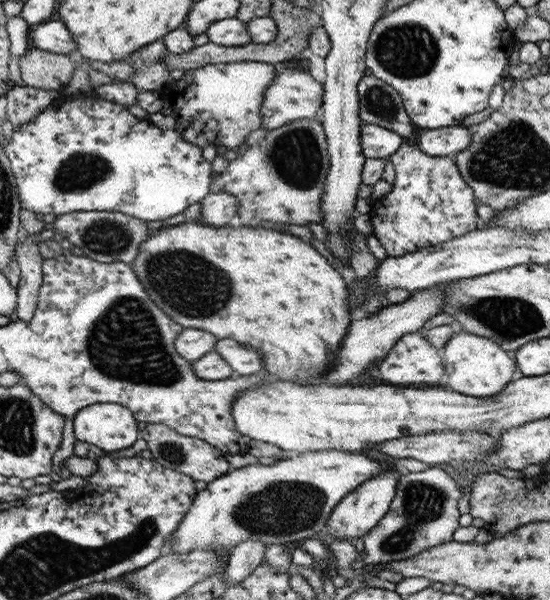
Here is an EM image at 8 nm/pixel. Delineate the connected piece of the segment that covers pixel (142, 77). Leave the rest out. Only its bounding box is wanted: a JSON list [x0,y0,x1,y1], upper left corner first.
[127,40,173,91]

